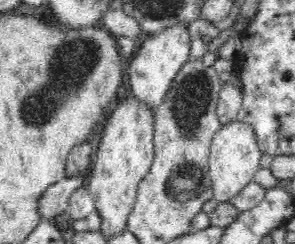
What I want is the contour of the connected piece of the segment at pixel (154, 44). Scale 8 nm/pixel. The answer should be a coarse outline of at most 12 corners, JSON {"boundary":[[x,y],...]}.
{"boundary":[[188,25],[150,34],[127,72],[141,103],[162,105],[188,61]]}

